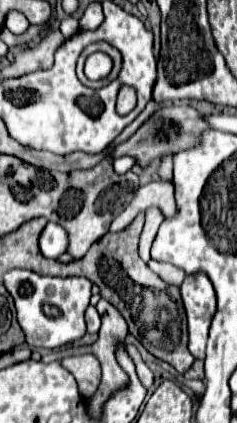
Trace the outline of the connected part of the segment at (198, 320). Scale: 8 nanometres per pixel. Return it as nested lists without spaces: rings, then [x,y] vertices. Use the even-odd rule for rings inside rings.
[[[206,274],[186,276],[180,286],[186,316],[188,316],[188,334],[190,334],[190,354],[194,358],[204,358],[208,326],[216,314],[216,294],[212,282]]]

